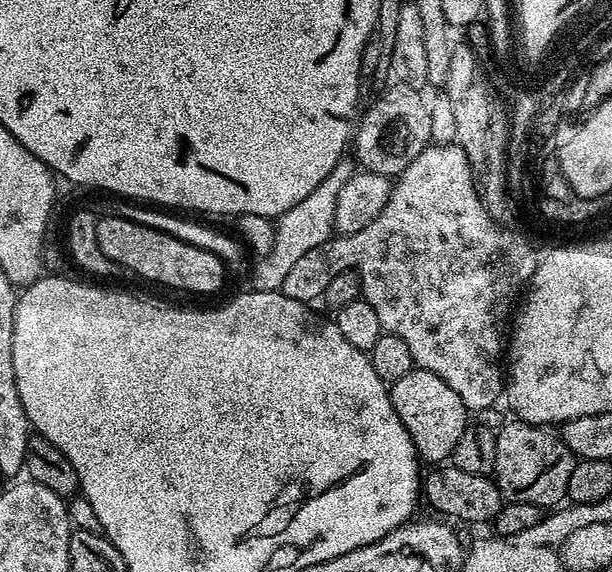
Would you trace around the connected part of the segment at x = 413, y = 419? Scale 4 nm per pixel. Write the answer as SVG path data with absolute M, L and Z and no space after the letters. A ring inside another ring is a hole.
M413 367L406 378L398 378L390 391L394 410L398 418L402 418L402 426L406 426L421 461L447 461L454 446L458 446L458 438L462 438L462 430L470 423L470 412L465 408L462 398L458 398L458 394L450 390L450 386L446 386L438 374L418 367Z

